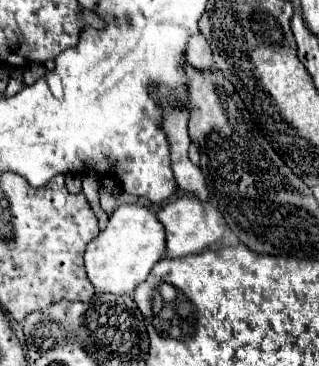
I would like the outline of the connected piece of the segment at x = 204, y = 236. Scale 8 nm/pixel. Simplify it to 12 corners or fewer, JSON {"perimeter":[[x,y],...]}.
{"perimeter":[[212,200],[160,208],[166,258],[200,254],[226,226]]}

